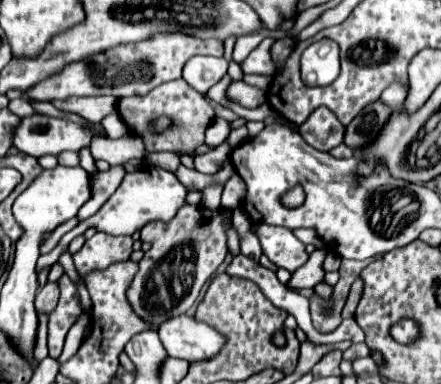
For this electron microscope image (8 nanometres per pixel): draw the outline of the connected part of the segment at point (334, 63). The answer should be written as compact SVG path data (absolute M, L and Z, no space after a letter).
M330 39L312 43L300 59L300 75L306 85L328 85L340 73L340 49Z

